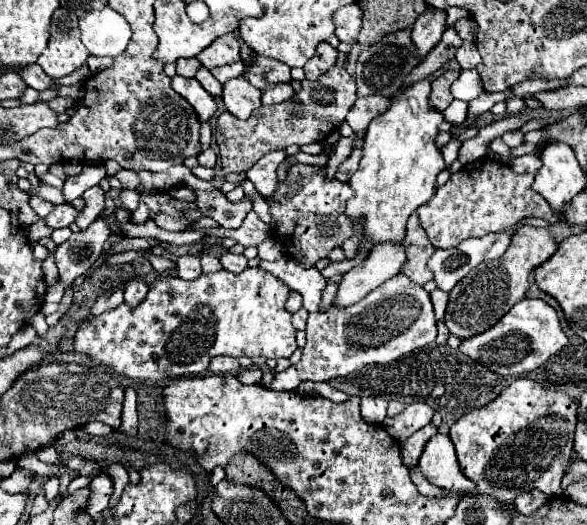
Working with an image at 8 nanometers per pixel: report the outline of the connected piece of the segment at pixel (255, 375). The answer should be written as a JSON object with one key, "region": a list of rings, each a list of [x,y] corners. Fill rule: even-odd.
{"region":[[[254,367],[254,369],[246,369],[246,371],[238,373],[236,377],[238,377],[242,383],[248,383],[248,385],[252,383],[252,385],[254,385],[254,383],[260,383],[260,381],[262,381],[262,371],[260,371],[258,367]]]}

